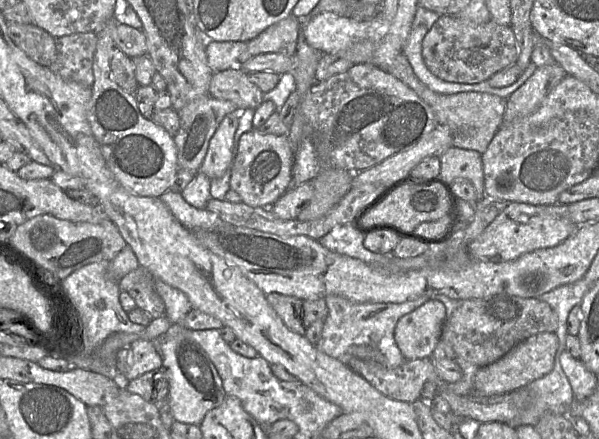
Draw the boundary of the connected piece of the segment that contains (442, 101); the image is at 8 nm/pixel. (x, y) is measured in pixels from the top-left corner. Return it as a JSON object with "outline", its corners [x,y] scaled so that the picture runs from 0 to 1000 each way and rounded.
{"outline":[[[673,121],[659,130],[653,150],[636,159],[673,187],[720,244],[731,285],[746,289],[756,303],[756,335],[790,342],[805,351],[841,278],[843,226],[805,210],[771,210],[756,216],[726,212],[698,180]]]}

